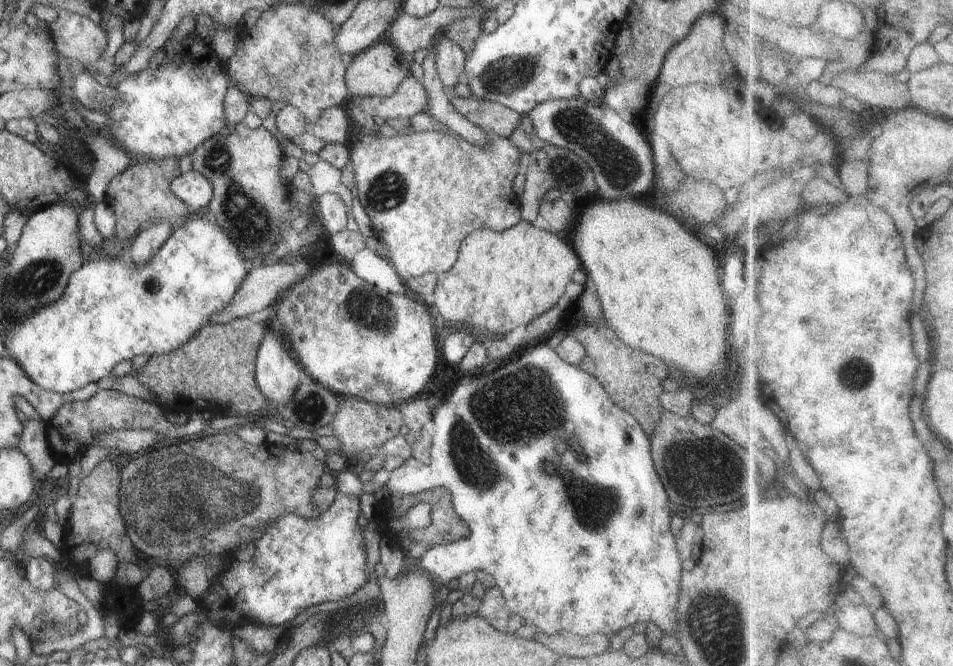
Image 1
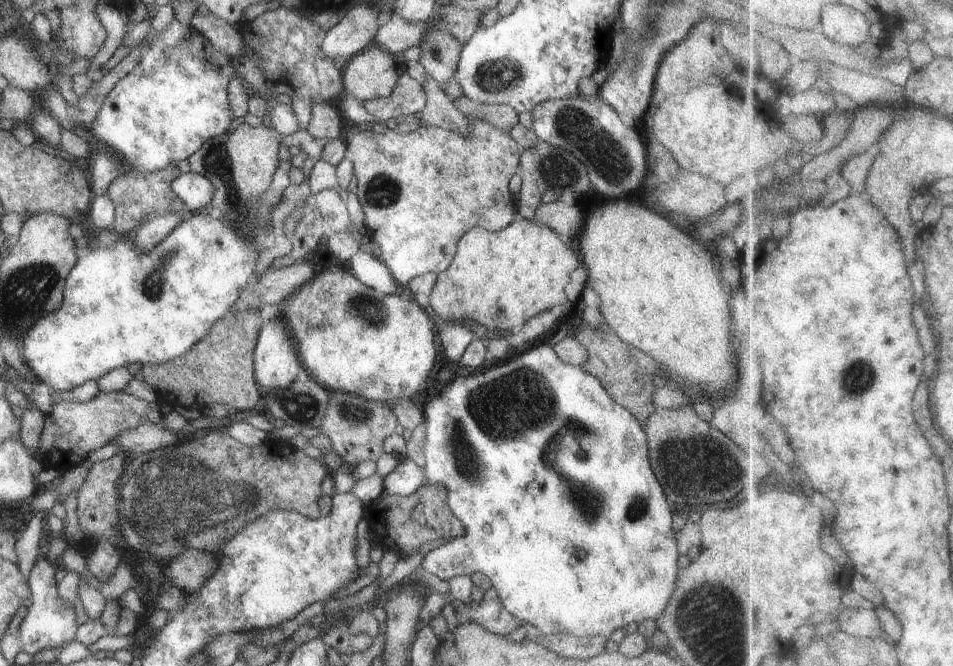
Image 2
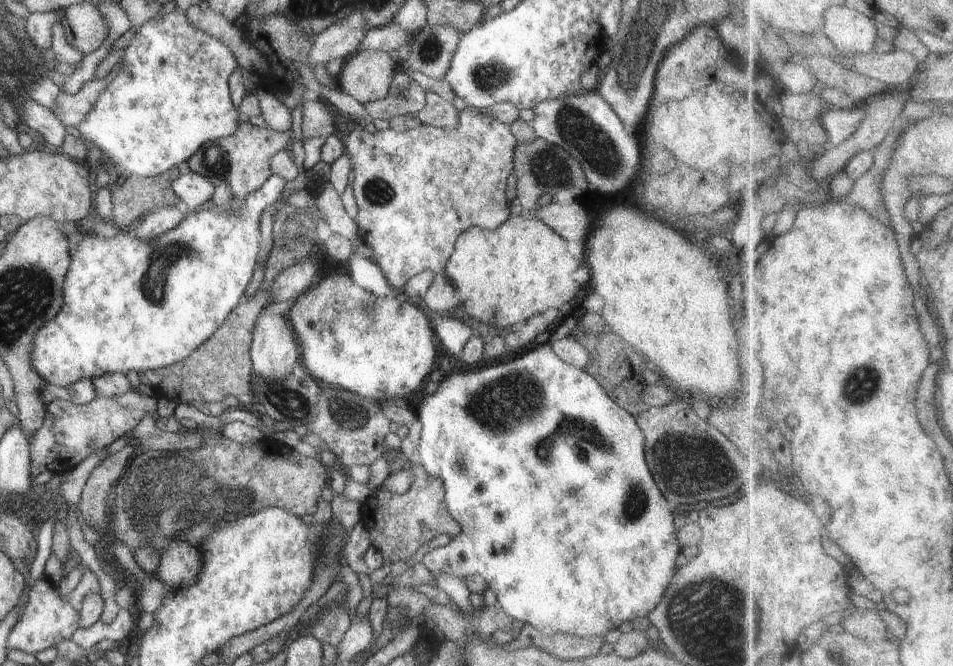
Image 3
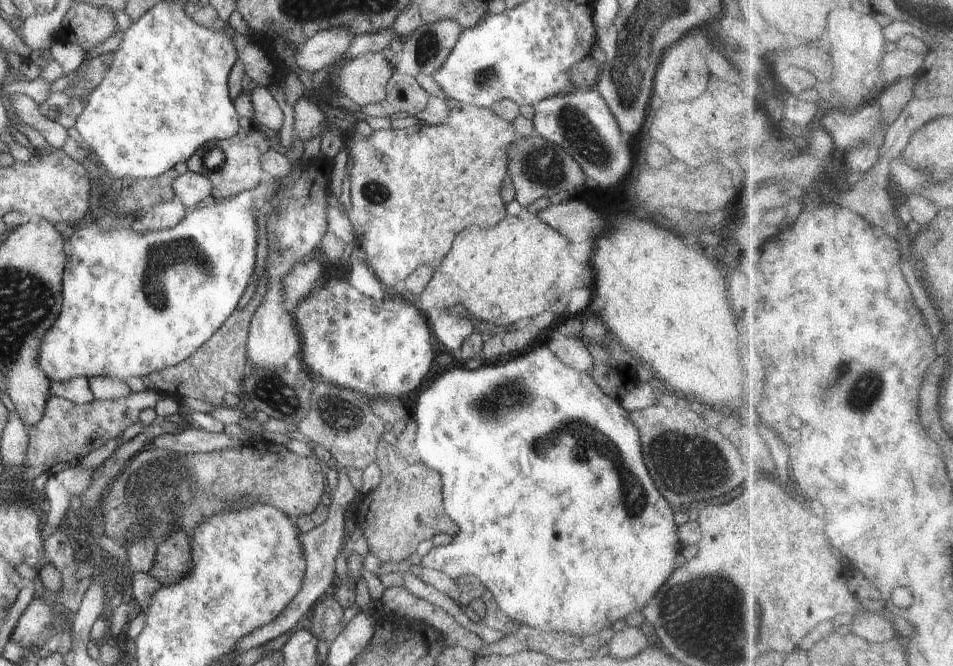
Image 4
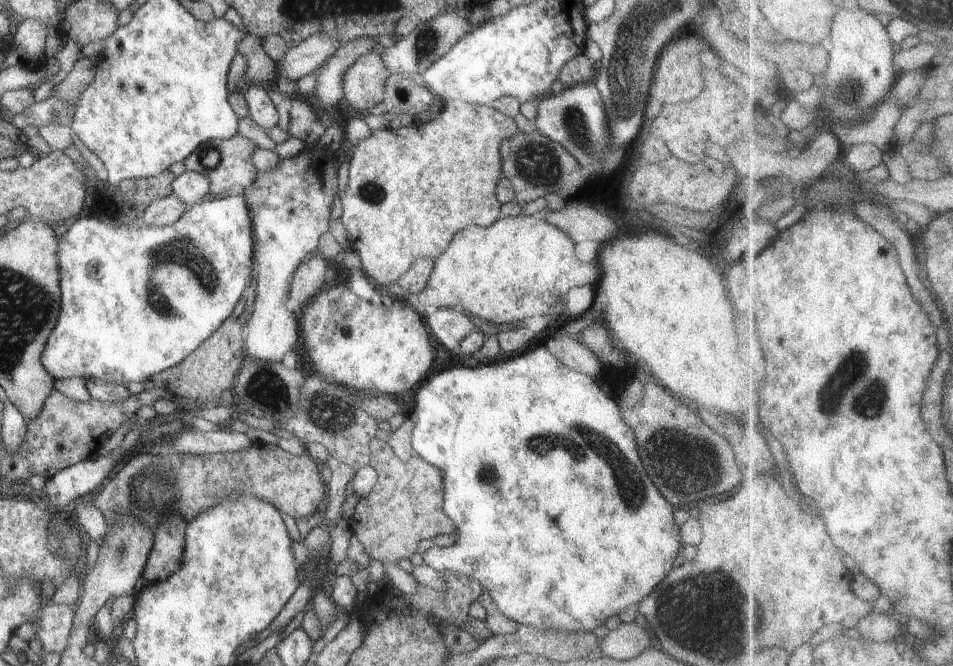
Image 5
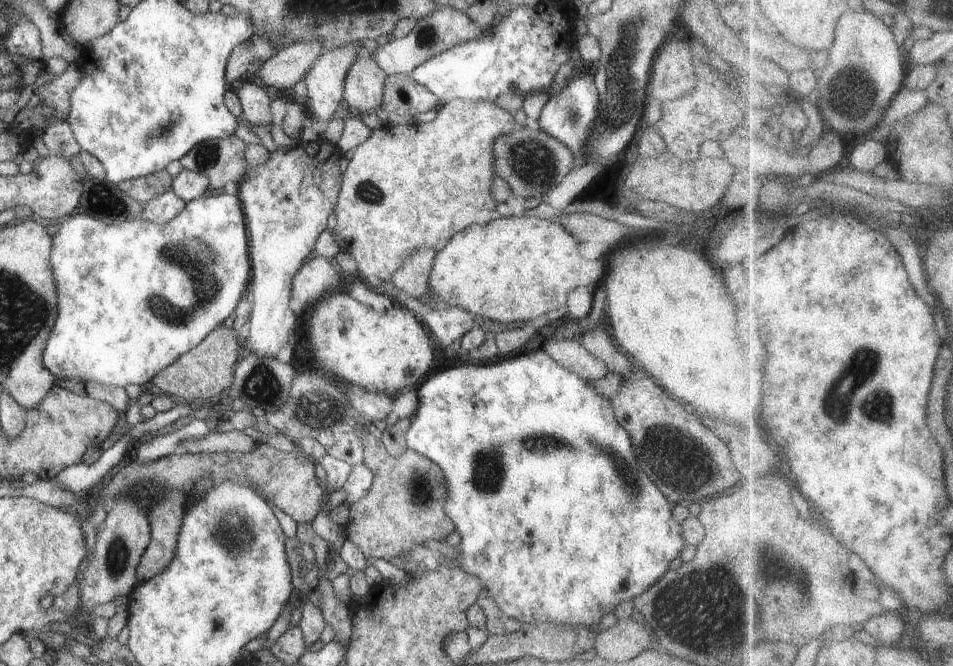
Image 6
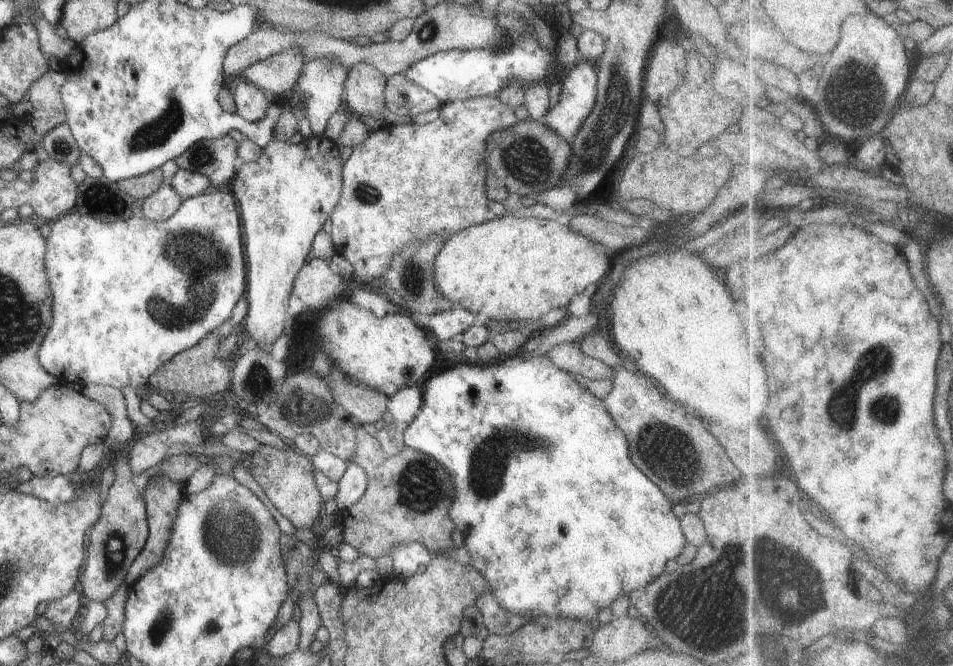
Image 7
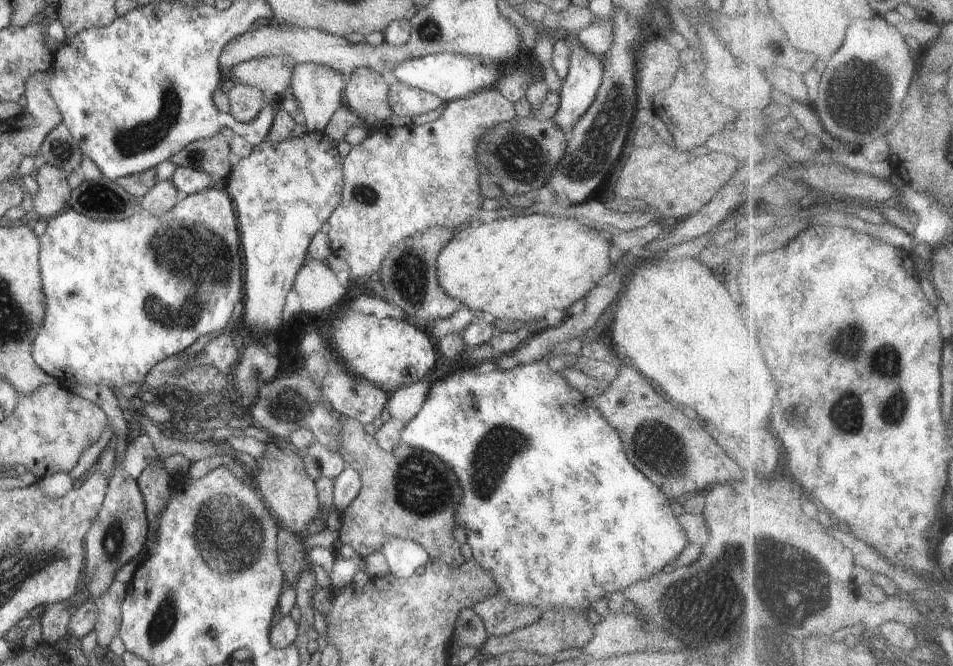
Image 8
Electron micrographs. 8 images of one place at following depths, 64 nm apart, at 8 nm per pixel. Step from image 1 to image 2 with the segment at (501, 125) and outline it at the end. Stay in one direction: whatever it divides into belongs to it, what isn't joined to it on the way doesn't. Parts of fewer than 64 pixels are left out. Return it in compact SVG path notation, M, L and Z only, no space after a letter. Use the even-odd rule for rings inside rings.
M466 95L457 98L453 103L467 119L483 120L503 131L509 132L513 126L519 123L519 113L508 105L480 104L468 99Z

